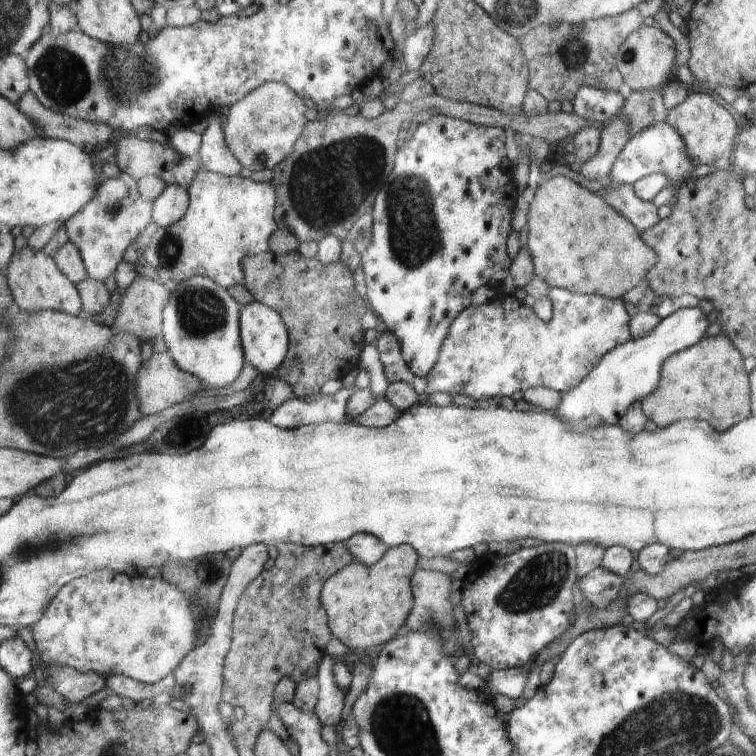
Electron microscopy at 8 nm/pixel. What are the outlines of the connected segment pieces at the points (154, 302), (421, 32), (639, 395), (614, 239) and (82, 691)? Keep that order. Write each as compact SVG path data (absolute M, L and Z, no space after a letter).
M137 274L123 294L121 309L112 328L116 333L132 333L140 340L151 342L154 344L156 352L166 352L165 340L163 339L162 308L166 308L168 298L168 290L162 284L152 282L152 280L144 278L141 274Z
M432 18L428 25L414 30L413 34L405 38L399 58L406 63L409 71L418 71L422 66L423 60L432 48L434 35L435 26Z
M700 307L683 308L663 318L646 336L633 338L623 345L614 347L600 359L598 366L582 383L562 395L556 414L563 421L569 422L571 428L576 428L576 431L586 427L619 424L634 404L646 399L648 395L652 395L657 390L661 382L661 370L664 362L677 352L699 343L707 336L706 329L712 320L712 316L705 314Z
M557 175L547 180L541 180L534 195L534 199L529 204L529 211L527 214L527 226L528 226L528 243L527 248L530 250L535 261L536 274L542 279L548 282L550 286L560 286L560 288L568 289L569 291L580 293L581 295L600 295L607 296L608 299L619 299L632 290L634 286L638 286L638 282L646 276L646 270L651 270L655 266L658 259L657 252L654 248L649 247L644 242L641 236L638 236L638 230L635 225L632 226L625 216L622 216L611 205L608 206L607 201L602 200L598 196L599 192L592 194L591 191L582 187L579 183L576 183L570 177L564 175Z
M55 665L48 667L48 670L51 672L52 679L47 682L50 682L50 686L60 692L71 705L96 694L106 684L104 676L98 673L81 673L69 666L56 667Z

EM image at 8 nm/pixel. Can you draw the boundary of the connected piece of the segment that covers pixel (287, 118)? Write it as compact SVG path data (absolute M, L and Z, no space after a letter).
M264 83L236 104L229 106L222 125L228 148L243 167L254 170L275 168L294 150L306 124L306 106L287 84Z

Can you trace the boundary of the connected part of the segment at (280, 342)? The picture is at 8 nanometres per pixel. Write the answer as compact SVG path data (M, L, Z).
M258 301L245 304L240 319L242 329L242 345L248 362L264 377L272 378L279 368L279 364L286 356L289 345L288 329L282 317L272 307Z

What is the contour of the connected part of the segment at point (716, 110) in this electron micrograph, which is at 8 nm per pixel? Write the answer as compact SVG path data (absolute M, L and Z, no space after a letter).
M703 89L690 93L684 102L668 109L667 123L671 124L683 137L684 144L687 145L688 156L691 157L695 166L706 164L714 169L728 171L728 162L732 156L734 148L734 136L736 136L736 122L732 114L722 104L718 104Z

